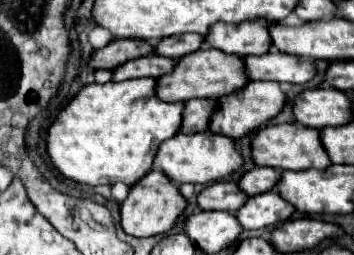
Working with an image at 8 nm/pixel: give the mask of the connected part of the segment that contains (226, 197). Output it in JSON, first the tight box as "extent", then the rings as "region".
{"extent":[198,182,248,212],"region":[[[216,182],[198,194],[198,206],[202,210],[238,212],[246,200],[248,194],[242,192],[236,182]]]}

